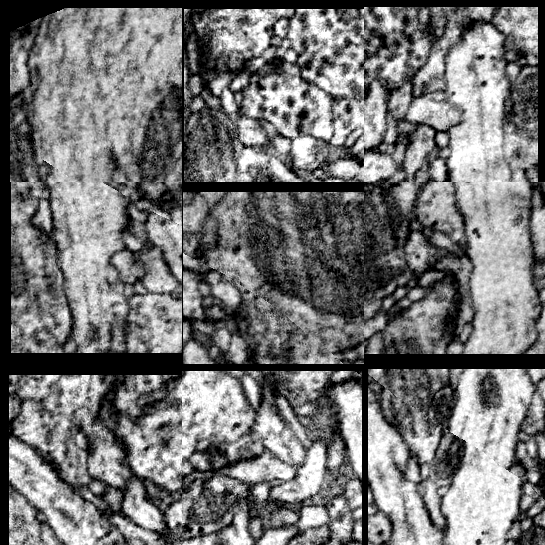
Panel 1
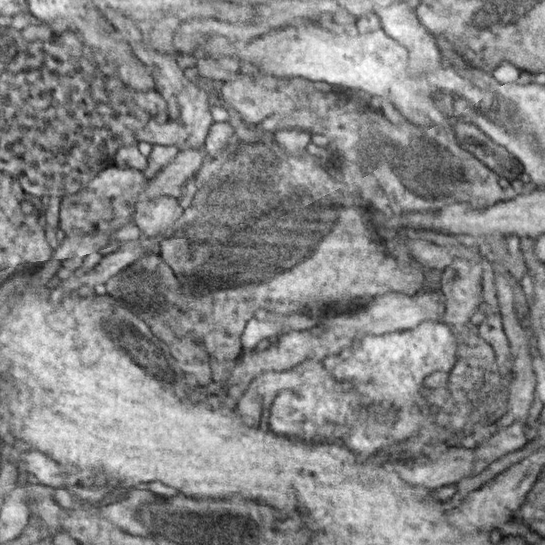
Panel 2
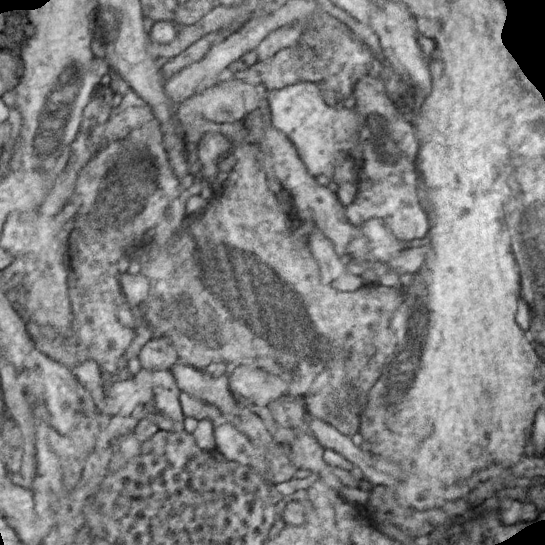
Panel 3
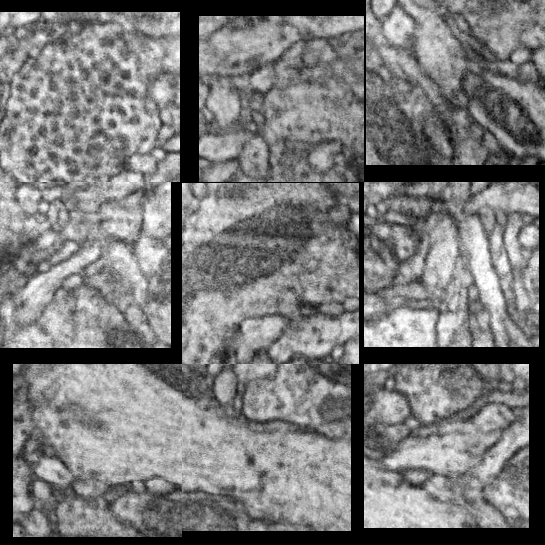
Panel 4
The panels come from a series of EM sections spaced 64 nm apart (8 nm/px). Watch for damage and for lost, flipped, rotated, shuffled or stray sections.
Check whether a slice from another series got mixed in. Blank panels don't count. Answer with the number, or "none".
none

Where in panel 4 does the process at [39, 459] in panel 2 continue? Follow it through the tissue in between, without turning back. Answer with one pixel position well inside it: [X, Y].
[51, 469]

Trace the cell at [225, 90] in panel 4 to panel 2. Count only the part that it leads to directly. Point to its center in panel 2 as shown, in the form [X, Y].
[194, 104]

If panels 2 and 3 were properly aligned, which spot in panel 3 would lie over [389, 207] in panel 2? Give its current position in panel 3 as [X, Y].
[180, 196]

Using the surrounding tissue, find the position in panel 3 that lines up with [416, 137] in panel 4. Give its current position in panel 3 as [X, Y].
[113, 180]

